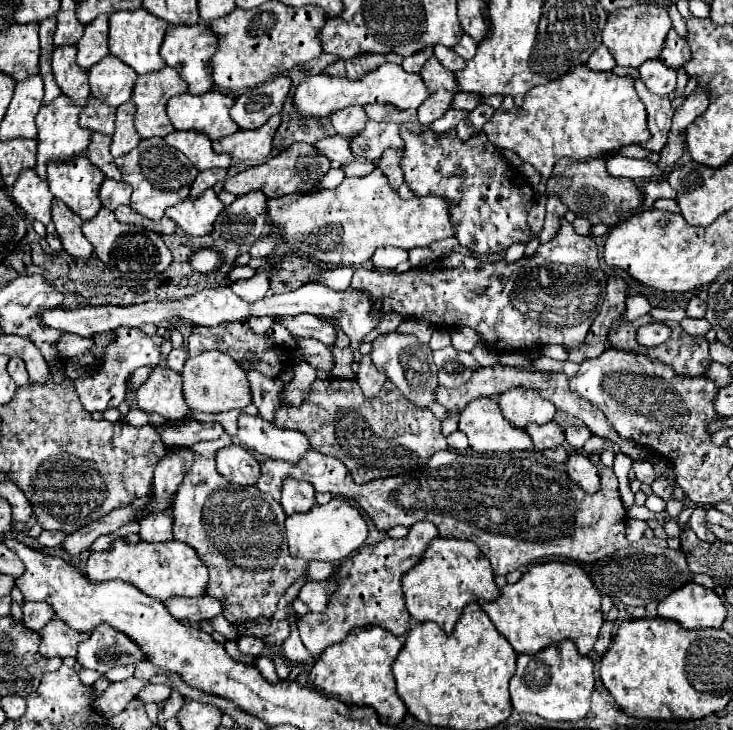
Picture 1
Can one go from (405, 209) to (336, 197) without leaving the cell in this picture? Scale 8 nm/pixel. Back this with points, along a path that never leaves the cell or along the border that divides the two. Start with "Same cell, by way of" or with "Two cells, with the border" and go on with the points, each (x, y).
Same cell, by way of (389, 215)

